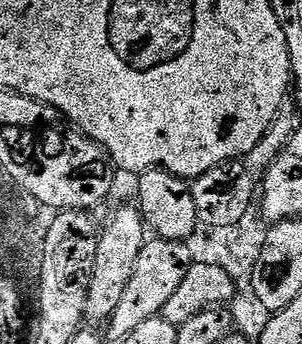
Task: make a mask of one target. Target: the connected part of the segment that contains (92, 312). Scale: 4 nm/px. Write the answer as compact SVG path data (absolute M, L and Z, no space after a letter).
M135 207L122 208L111 221L108 229L99 236L96 259L90 276L88 299L85 300L84 319L107 322L116 311L121 296L124 295L128 281L148 237L148 229L141 212Z

